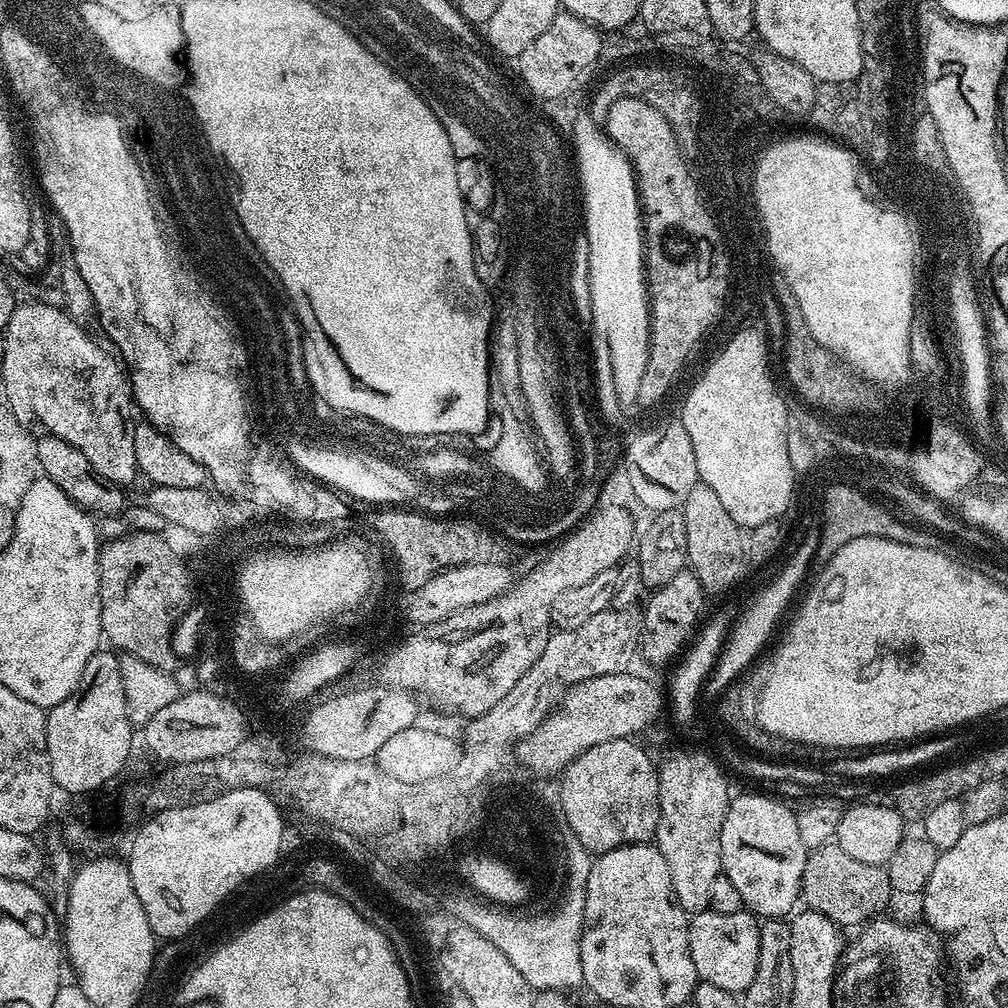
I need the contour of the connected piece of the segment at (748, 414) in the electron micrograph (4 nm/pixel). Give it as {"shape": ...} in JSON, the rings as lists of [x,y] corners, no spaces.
{"shape":[[[751,326],[744,335],[737,336],[733,340],[731,347],[727,352],[720,356],[712,367],[711,373],[707,379],[703,380],[699,388],[692,394],[689,400],[687,412],[685,413],[684,429],[686,434],[690,434],[690,442],[694,442],[694,458],[698,462],[698,474],[700,480],[706,486],[710,486],[710,490],[714,490],[714,494],[718,494],[722,506],[726,506],[726,511],[730,514],[730,518],[734,518],[734,522],[738,522],[741,528],[751,530],[758,527],[764,522],[768,522],[773,517],[773,513],[780,512],[781,508],[788,503],[789,489],[791,488],[791,480],[789,480],[788,456],[785,455],[784,434],[788,430],[789,405],[784,405],[784,400],[780,397],[780,392],[776,389],[776,384],[772,381],[772,372],[768,369],[768,354],[770,355],[770,344],[766,339],[765,333],[759,327]]]}

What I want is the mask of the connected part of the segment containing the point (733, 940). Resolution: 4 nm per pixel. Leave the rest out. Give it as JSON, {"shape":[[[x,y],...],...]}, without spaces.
{"shape":[[[711,910],[695,913],[688,921],[688,941],[697,977],[705,984],[743,994],[750,982],[754,982],[754,970],[758,970],[760,926],[761,921],[747,910],[738,914],[718,914]]]}

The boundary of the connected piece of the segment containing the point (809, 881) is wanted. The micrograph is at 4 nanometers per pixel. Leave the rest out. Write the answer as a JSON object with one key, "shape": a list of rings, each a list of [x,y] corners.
{"shape":[[[834,842],[809,851],[806,870],[802,870],[800,895],[811,911],[830,918],[844,930],[854,927],[855,924],[867,925],[877,919],[883,913],[880,911],[894,899],[890,878],[883,866],[857,862]]]}

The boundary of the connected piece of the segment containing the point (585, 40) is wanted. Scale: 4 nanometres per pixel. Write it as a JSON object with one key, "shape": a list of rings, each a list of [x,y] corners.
{"shape":[[[560,11],[554,22],[550,22],[550,26],[546,26],[546,30],[542,30],[542,34],[538,34],[538,38],[534,38],[534,42],[530,42],[530,46],[526,46],[526,50],[522,50],[518,57],[520,76],[525,86],[534,95],[540,96],[541,101],[557,97],[570,82],[585,75],[596,59],[601,59],[600,36],[601,29],[596,25],[578,18],[573,12]]]}

